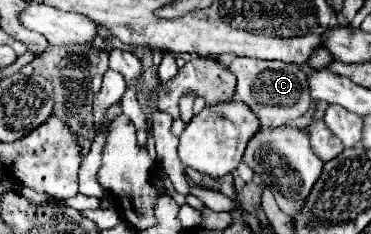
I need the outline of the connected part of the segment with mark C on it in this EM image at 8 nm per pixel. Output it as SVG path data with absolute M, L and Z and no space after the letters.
M235 58L229 70L233 70L233 74L237 76L235 98L245 102L257 114L261 126L281 126L291 120L297 120L313 104L313 98L309 94L307 72L301 70L297 64L289 64L281 60Z

